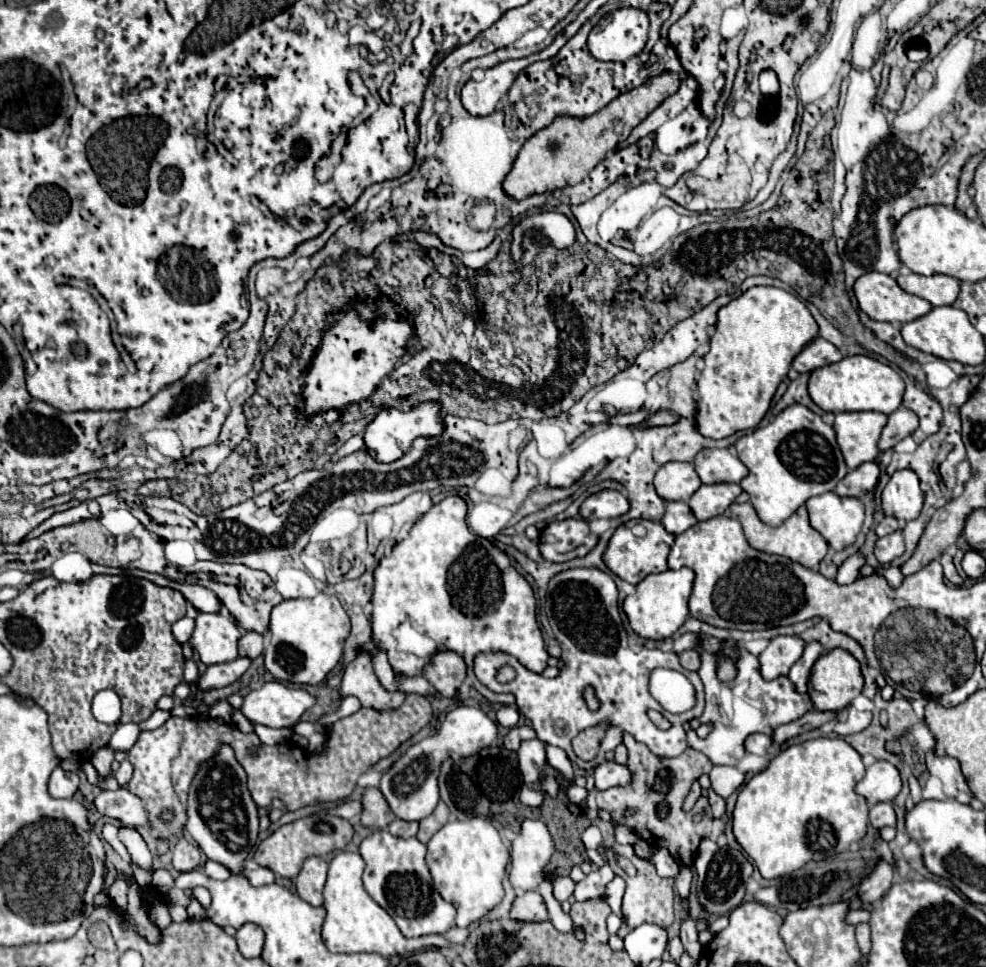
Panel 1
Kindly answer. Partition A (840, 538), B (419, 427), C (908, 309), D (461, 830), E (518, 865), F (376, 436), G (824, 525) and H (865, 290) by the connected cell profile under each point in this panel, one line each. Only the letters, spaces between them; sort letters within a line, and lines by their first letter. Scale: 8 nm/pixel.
A G
B F
C H
D
E

